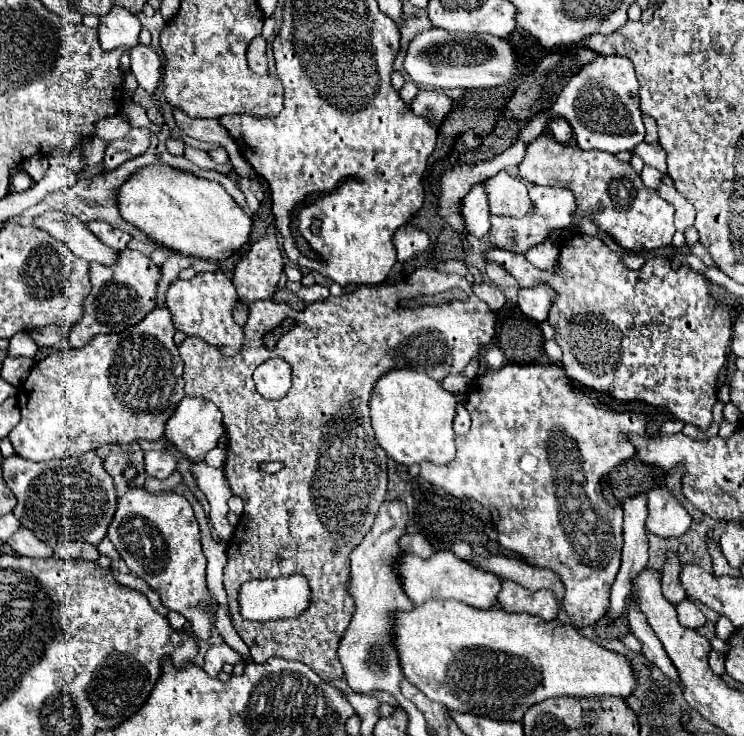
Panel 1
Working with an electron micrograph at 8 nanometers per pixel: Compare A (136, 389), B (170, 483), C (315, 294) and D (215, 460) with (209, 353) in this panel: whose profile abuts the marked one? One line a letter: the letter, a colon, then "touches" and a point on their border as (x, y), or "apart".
A: touches (182, 370)
B: apart
C: touches (319, 300)
D: touches (225, 458)

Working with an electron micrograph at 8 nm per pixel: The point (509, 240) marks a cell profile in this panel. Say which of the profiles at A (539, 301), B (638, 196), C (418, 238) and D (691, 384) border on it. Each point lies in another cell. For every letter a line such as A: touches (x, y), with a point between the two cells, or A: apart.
A: apart
B: touches (568, 190)
C: apart
D: touches (507, 250)

